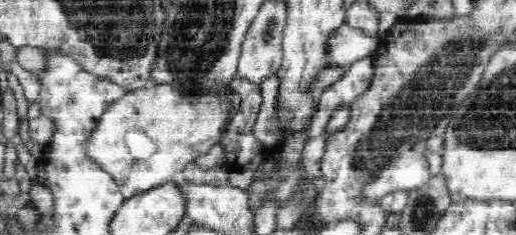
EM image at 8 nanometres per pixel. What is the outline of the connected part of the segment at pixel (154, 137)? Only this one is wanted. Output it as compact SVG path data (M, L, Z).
M150 84L148 87L124 92L105 109L93 133L86 138L85 155L113 177L125 200L164 185L173 181L189 163L207 155L215 143L220 143L225 133L225 125L229 121L230 93L228 86L221 88L220 92L213 92L212 95L185 96L181 90L169 84Z

